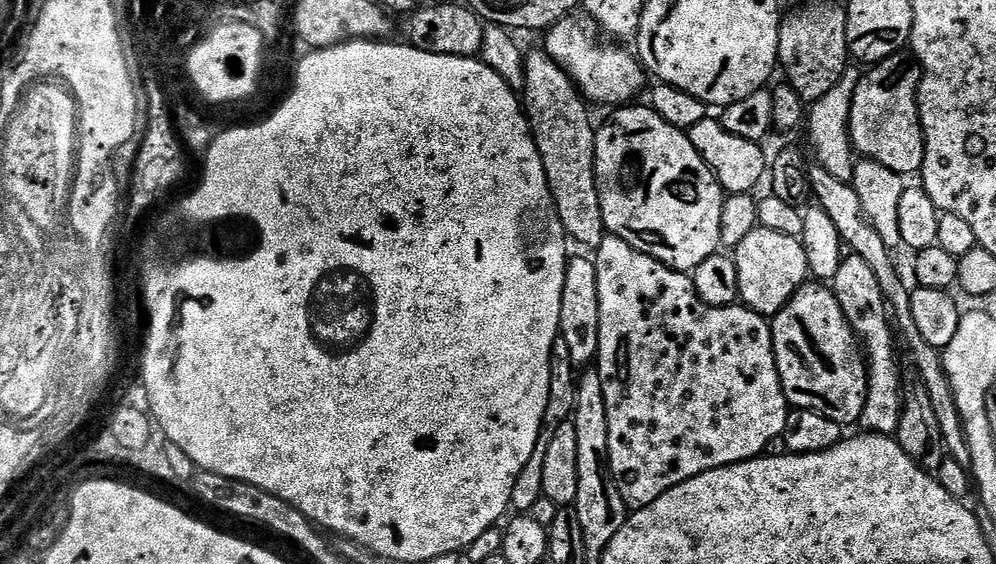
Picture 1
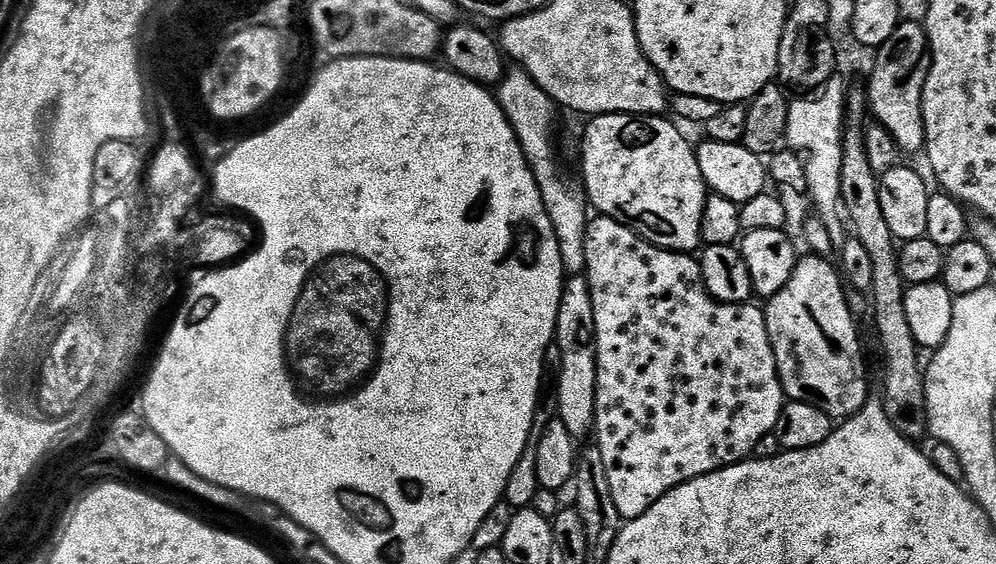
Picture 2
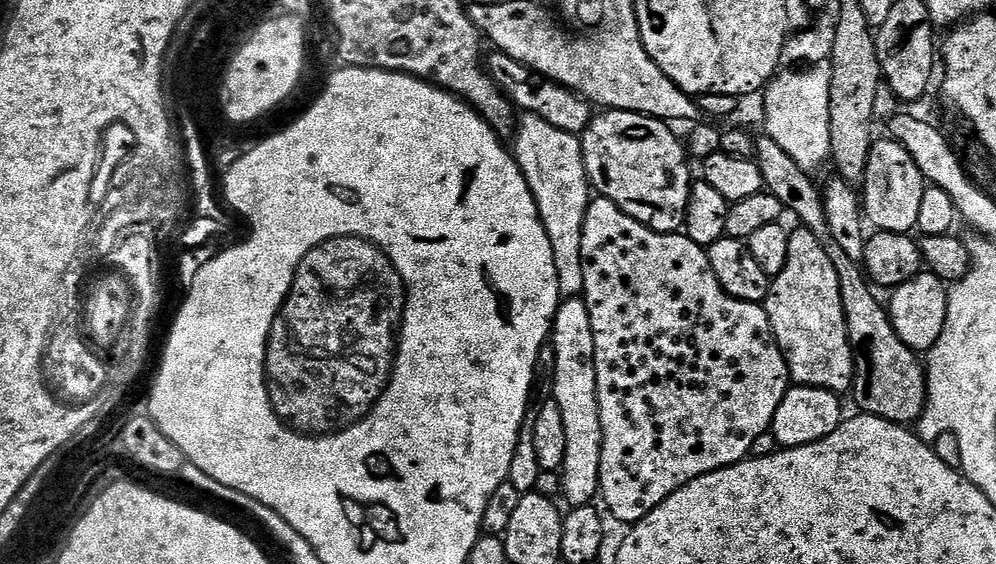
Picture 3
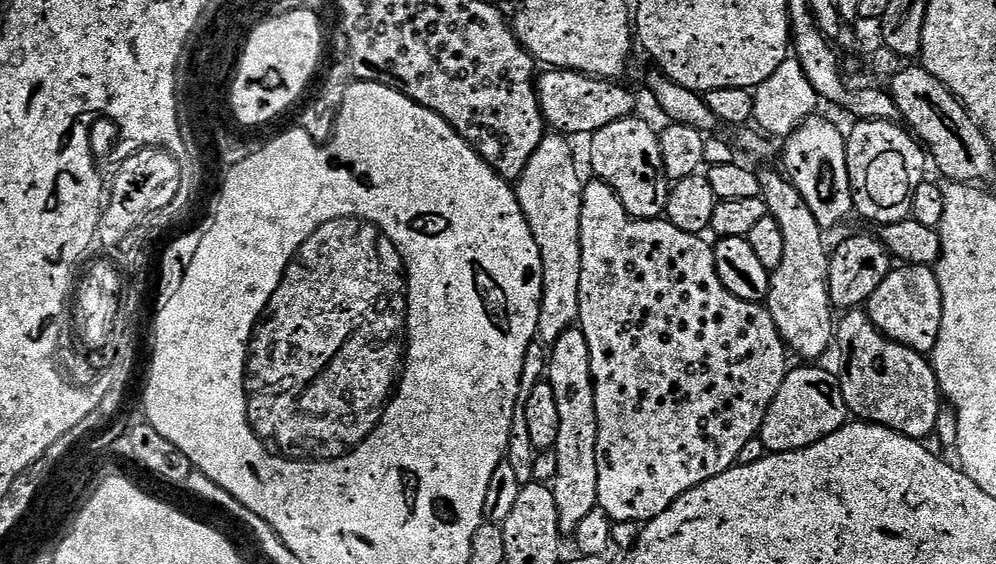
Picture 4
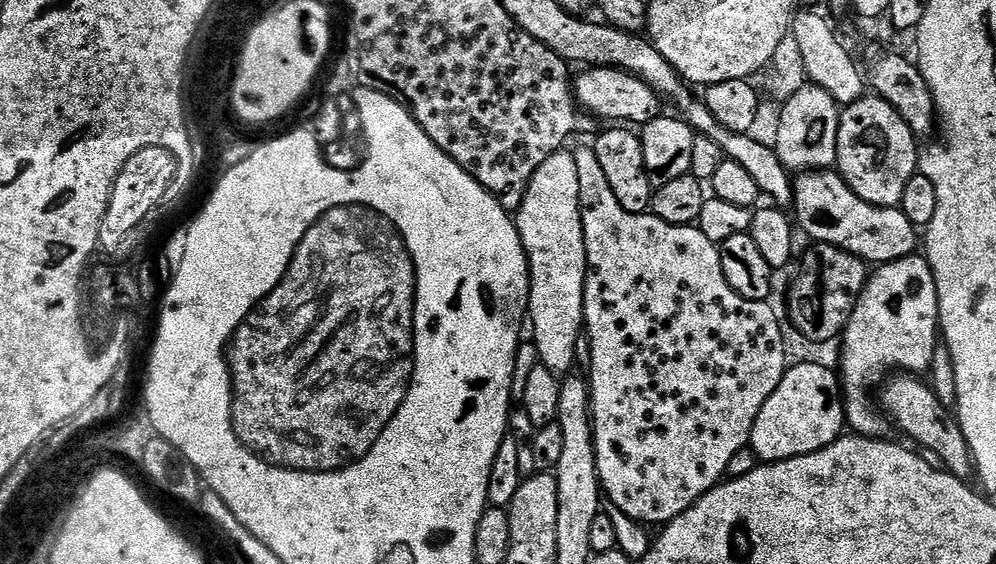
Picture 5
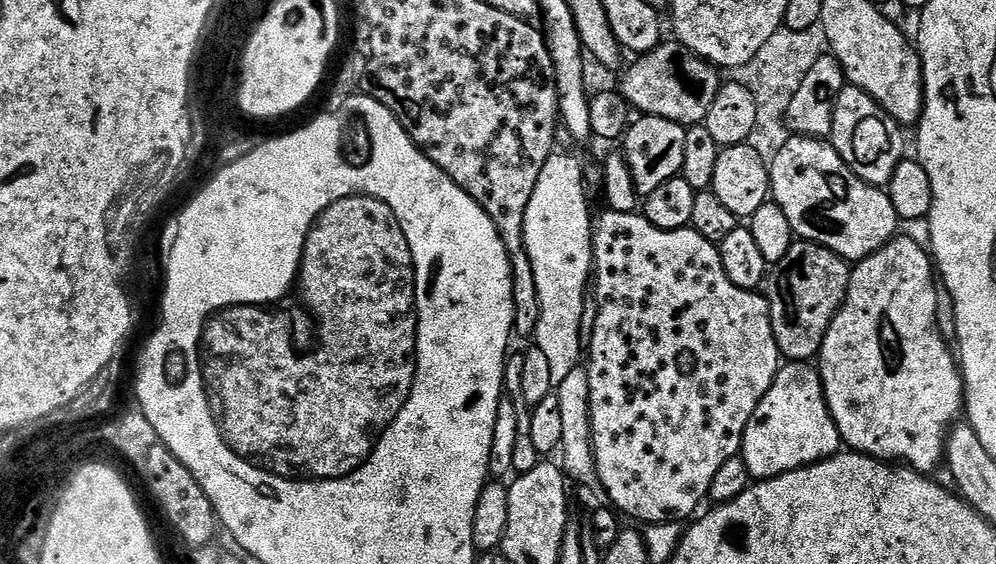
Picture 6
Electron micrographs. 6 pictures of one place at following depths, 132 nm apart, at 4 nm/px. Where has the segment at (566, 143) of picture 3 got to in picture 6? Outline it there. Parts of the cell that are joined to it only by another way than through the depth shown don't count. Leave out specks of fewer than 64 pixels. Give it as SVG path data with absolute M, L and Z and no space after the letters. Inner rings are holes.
M552 155L542 166L534 194L526 206L524 223L524 249L528 251L530 266L534 270L534 286L538 286L538 326L534 337L535 347L546 354L550 365L550 378L558 385L569 377L569 373L582 364L582 340L580 327L584 324L584 295L589 295L590 281L594 276L592 263L592 230L594 212L588 209L588 196L584 193L584 168L576 156Z

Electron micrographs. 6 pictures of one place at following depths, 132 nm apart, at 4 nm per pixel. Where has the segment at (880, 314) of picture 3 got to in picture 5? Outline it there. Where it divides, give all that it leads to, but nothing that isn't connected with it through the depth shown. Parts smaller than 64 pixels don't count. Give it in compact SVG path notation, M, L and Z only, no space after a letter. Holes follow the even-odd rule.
M899 373L893 375L881 389L881 407L885 415L910 438L919 442L936 454L947 471L953 476L968 478L973 475L974 465L969 454L969 446L961 426L951 409L943 406L937 398L931 385L913 373Z

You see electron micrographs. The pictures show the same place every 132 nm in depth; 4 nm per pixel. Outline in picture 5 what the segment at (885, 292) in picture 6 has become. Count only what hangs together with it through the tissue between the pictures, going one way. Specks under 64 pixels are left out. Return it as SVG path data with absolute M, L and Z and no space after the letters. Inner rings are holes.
M913 254L879 265L869 275L868 284L854 306L854 314L850 314L844 327L838 367L846 424L853 433L877 438L885 435L886 420L881 409L872 405L872 387L883 385L886 377L897 370L927 373L938 345L939 326L934 274L923 255Z

